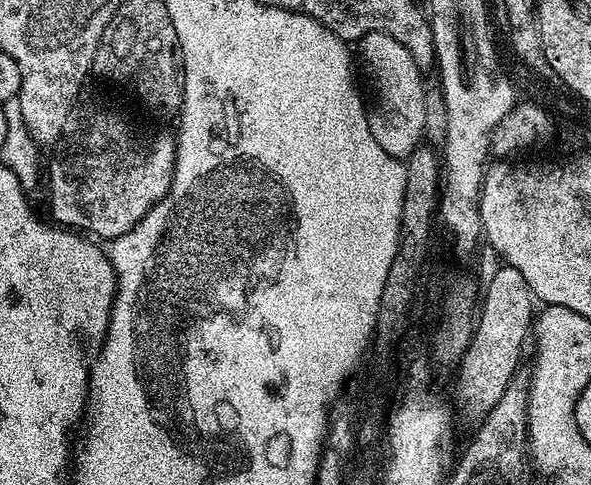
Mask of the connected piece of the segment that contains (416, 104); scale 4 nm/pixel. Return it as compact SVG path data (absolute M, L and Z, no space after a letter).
M367 33L358 42L360 53L376 80L376 110L371 110L368 126L382 151L391 157L407 159L425 140L423 97L426 77L414 61L414 55L398 39L385 33Z

